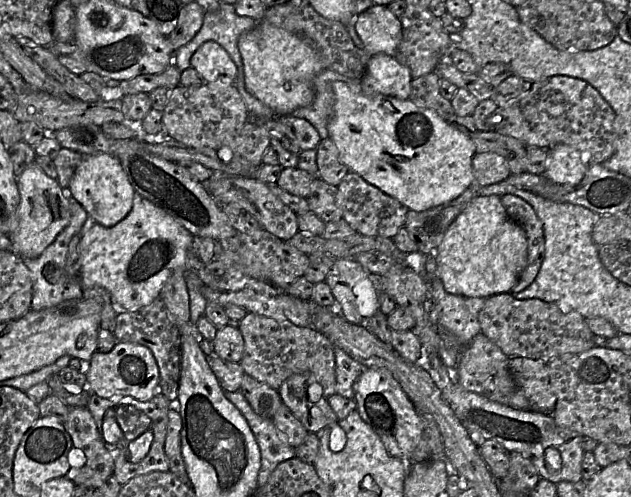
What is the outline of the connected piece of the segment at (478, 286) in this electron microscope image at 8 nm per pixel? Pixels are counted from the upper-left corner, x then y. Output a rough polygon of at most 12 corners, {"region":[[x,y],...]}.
{"region":[[477,195],[435,250],[451,294],[511,292],[524,229]]}

